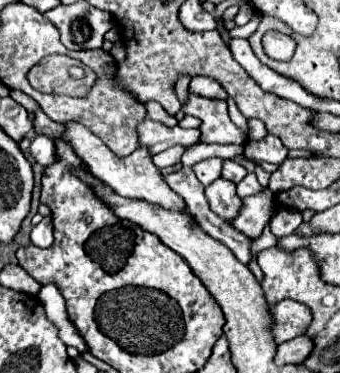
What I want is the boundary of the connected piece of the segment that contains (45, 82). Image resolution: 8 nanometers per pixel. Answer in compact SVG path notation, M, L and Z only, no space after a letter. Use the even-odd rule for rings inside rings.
M45 56L29 70L29 82L35 90L47 94L65 94L65 96L87 96L95 84L91 70L85 70L83 80L73 80L67 70L77 66L77 60L69 56Z

